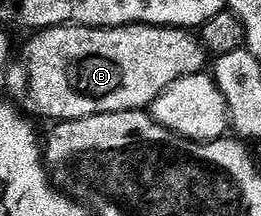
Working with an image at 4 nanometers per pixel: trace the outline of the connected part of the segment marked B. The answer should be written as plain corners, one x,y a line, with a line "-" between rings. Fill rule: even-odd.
50,26
48,30
41,30
30,35
31,42
27,42
23,46
23,74
27,77
27,87
23,90
23,102
28,115
39,118
52,118
52,123
72,122
73,120
81,120
89,116
97,116
98,114
112,114
113,112
129,112
130,110
146,111
157,100
157,96
161,96
161,92
165,92
165,88
169,88
169,84
173,84
177,80
181,80
185,76
193,76
194,74
204,73
206,62
209,62
209,55
203,49
202,42
190,29
180,28
177,26

